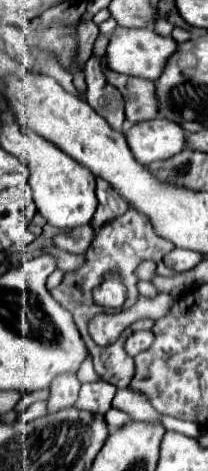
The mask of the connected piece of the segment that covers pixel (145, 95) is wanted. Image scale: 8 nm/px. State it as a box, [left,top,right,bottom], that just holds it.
[104,70,156,124]

